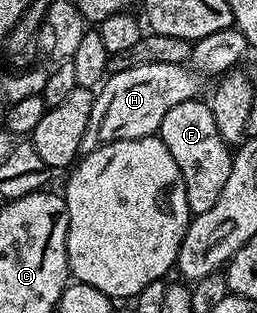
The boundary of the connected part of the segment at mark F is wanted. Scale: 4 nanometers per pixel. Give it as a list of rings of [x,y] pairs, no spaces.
[[[200,101],[183,102],[170,108],[158,131],[166,148],[170,148],[170,156],[174,156],[174,164],[178,164],[178,172],[182,172],[188,209],[193,215],[210,212],[210,208],[214,208],[218,195],[230,177],[233,156],[228,143],[222,140],[222,132],[218,132],[218,124],[214,124],[211,105]]]

